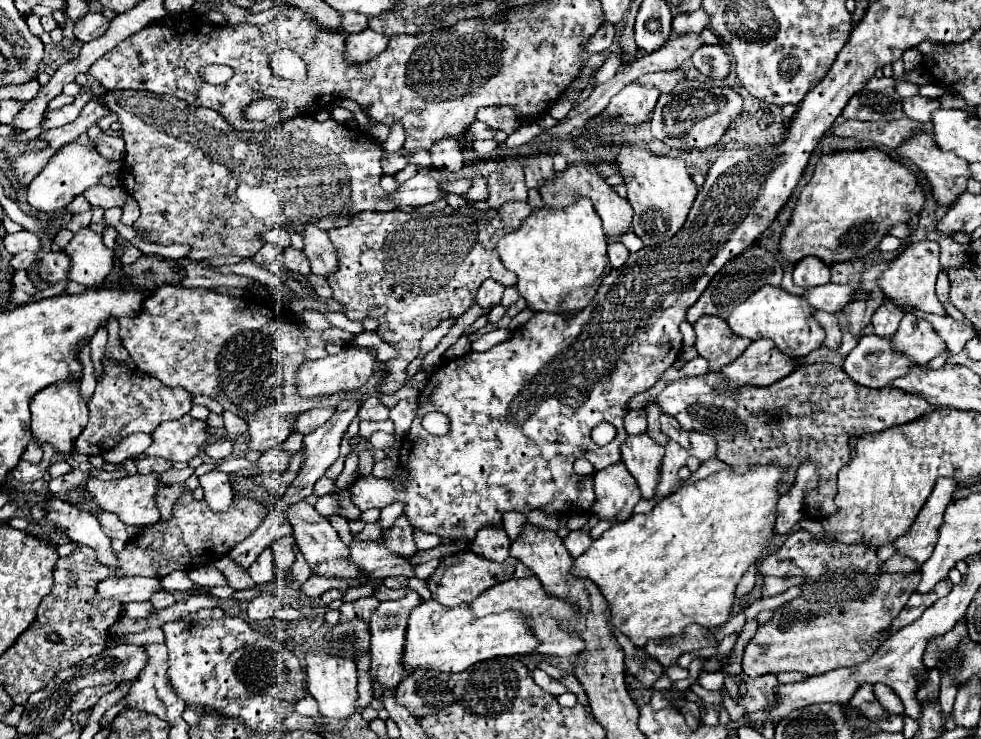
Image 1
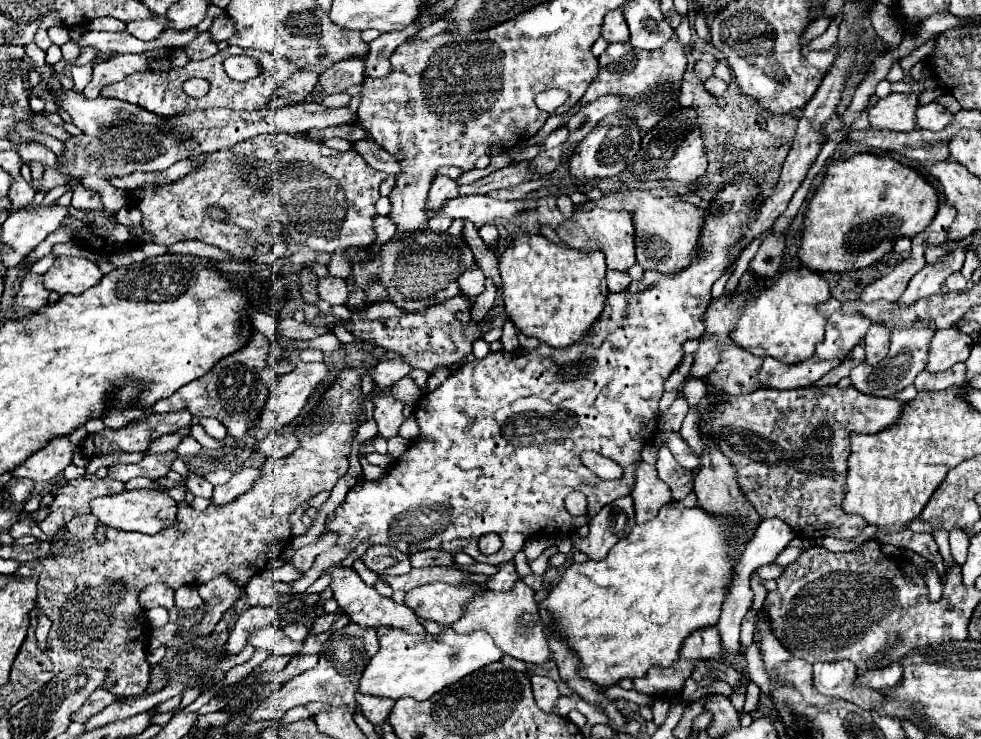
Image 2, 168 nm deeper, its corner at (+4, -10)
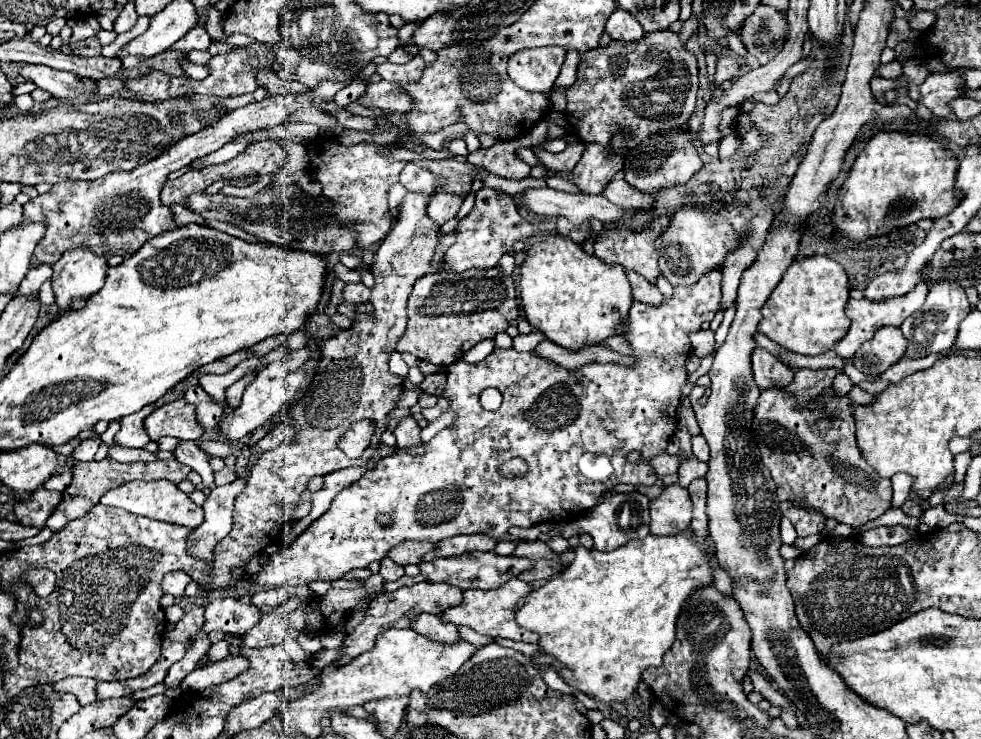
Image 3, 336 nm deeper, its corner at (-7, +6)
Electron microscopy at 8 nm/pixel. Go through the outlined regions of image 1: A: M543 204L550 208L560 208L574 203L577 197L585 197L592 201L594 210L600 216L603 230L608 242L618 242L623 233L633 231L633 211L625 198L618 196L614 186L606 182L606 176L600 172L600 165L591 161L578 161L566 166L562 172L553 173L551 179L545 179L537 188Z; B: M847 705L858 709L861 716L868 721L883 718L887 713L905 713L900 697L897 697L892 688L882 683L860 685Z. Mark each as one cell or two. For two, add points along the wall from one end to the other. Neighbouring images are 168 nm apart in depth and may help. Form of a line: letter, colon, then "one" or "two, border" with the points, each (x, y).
A: one
B: two, border (873, 685), (872, 691), (874, 696), (887, 712)

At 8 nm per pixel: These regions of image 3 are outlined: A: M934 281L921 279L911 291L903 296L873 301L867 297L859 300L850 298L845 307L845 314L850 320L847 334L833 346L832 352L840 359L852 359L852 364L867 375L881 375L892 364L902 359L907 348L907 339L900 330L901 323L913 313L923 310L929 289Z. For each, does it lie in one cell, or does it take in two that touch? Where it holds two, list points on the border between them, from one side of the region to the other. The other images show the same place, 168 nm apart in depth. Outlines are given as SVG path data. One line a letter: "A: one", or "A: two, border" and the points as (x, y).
A: two, border (899, 327), (880, 325), (852, 358)

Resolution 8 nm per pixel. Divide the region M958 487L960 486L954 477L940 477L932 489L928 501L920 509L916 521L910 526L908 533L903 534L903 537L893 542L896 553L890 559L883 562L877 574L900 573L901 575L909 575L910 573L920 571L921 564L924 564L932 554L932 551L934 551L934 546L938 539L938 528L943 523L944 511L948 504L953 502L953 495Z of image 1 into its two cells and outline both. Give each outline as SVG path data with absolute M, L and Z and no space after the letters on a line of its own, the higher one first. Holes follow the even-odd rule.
M940 477L908 533L893 542L896 553L912 558L918 564L926 562L934 551L944 511L953 502L958 487L960 486L954 477Z
M895 553L890 559L883 562L877 574L900 573L901 575L909 575L910 573L920 571L921 567L921 564L918 564L912 558Z

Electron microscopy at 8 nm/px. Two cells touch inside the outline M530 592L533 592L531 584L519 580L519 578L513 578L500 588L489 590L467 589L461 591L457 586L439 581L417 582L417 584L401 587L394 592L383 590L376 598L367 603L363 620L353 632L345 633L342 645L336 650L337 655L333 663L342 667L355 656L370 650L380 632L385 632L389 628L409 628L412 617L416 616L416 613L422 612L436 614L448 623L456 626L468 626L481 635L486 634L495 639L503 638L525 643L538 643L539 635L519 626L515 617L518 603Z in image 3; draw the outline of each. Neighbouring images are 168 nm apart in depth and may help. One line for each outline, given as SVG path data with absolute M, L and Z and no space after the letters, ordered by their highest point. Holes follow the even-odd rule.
M513 578L505 582L503 586L496 589L467 589L463 591L463 605L459 607L449 608L443 612L441 619L448 623L468 626L481 635L491 636L492 638L503 638L513 641L525 643L538 643L539 635L536 632L527 631L519 626L516 621L515 613L518 603L523 597L533 592L533 588L529 582Z
M439 581L417 582L417 584L401 587L394 592L383 590L376 598L367 603L363 620L353 632L345 633L342 645L336 650L337 655L333 663L342 667L355 656L370 650L380 632L385 632L389 628L409 628L412 617L416 616L416 613L427 612L442 616L443 612L449 608L459 607L459 605L463 605L463 591L457 586Z

